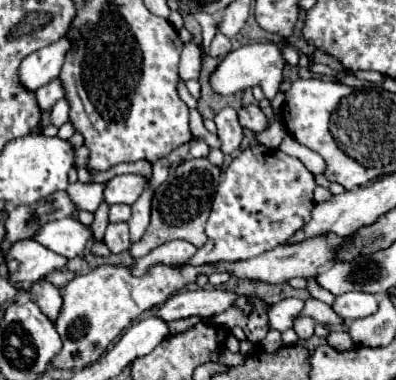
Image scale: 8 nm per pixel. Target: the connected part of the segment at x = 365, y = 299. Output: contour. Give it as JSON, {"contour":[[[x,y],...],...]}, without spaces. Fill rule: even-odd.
{"contour":[[[353,291],[353,293],[345,293],[341,297],[335,297],[335,303],[333,303],[335,313],[339,313],[345,321],[369,317],[369,315],[377,313],[377,307],[379,307],[377,295],[361,293],[361,291]]]}

